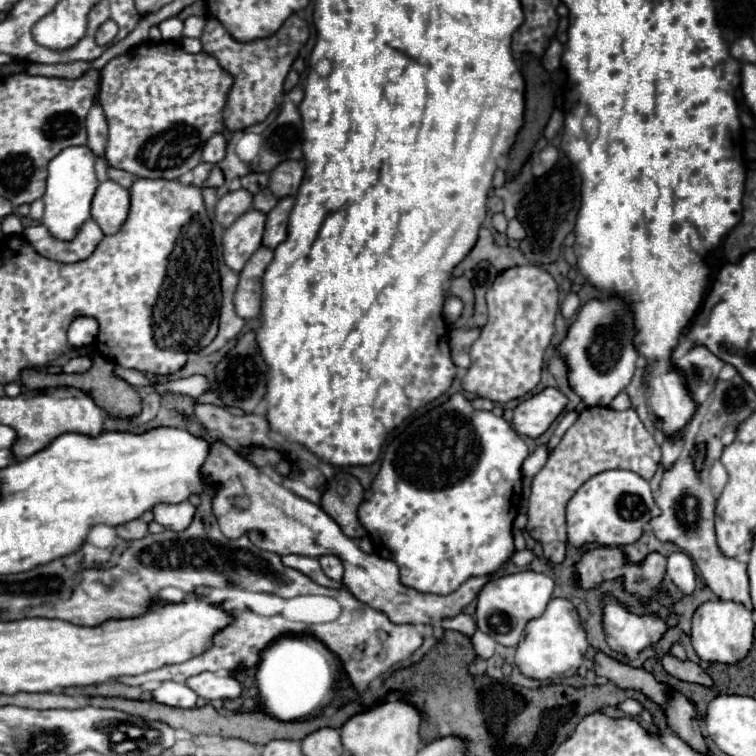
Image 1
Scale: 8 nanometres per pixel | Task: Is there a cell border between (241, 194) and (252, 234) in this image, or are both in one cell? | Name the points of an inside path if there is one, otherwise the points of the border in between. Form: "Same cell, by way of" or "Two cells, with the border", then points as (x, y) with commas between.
Two cells, with the border (222, 231), (225, 231), (230, 225), (234, 224), (238, 217), (244, 215), (246, 211), (251, 211), (253, 208)

